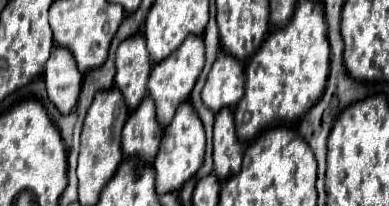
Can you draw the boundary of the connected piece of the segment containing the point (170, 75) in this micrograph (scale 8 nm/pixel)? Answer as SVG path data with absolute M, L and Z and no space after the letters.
M202 36L186 38L186 42L174 54L170 54L170 58L166 58L166 62L154 64L150 78L148 78L148 94L152 96L152 100L156 104L156 118L158 118L160 126L168 126L178 104L188 100L202 68L204 68L204 40L202 40Z

